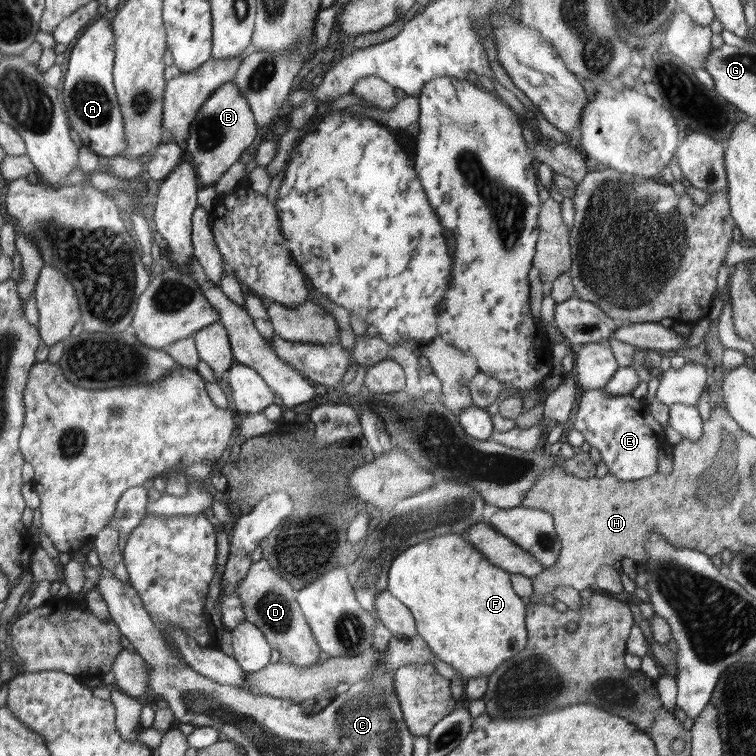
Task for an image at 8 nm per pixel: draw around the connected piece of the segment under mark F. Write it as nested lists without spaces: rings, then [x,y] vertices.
[[[438,534],[398,554],[389,568],[387,592],[411,611],[417,635],[423,639],[427,648],[432,650],[432,654],[448,666],[452,666],[463,680],[489,676],[502,662],[510,660],[512,656],[526,649],[527,601],[514,592],[510,573],[490,564],[488,558],[482,552],[478,552],[468,540],[462,538],[461,534]]]

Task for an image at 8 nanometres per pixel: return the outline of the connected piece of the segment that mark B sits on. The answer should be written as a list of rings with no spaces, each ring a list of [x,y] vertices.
[[[234,80],[222,84],[207,98],[190,124],[188,137],[183,147],[186,157],[194,168],[194,173],[202,187],[215,182],[231,168],[256,138],[257,128],[252,112],[234,86]]]

